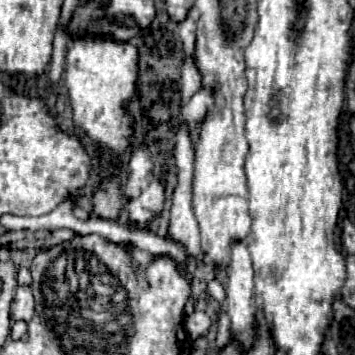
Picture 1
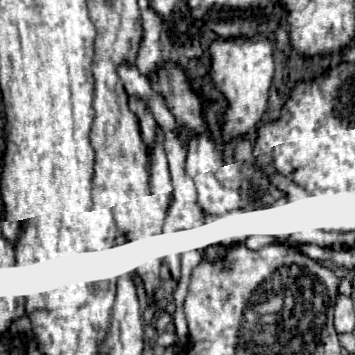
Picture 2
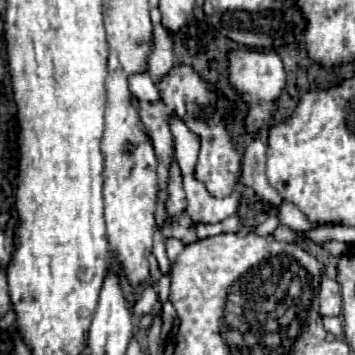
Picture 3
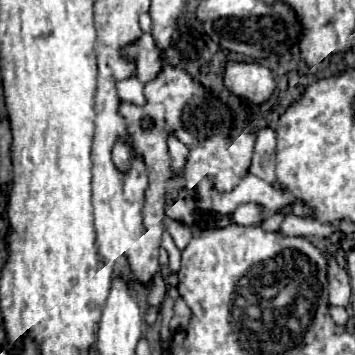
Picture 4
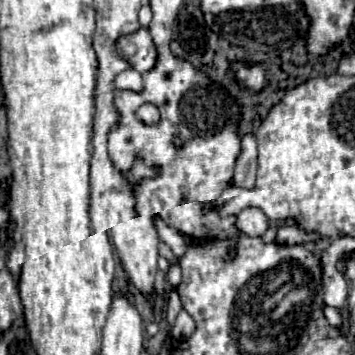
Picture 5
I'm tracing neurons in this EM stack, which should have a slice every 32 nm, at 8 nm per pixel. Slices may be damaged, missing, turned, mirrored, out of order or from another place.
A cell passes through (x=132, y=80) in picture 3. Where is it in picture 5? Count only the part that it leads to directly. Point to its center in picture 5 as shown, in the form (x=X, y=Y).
(x=130, y=80)

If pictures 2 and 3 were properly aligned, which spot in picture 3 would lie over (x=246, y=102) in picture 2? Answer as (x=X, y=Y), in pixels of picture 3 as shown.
(x=258, y=107)

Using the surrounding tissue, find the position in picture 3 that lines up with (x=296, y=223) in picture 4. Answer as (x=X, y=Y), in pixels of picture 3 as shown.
(x=287, y=231)

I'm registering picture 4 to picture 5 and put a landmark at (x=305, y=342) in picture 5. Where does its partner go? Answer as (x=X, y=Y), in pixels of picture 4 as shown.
(x=309, y=338)

